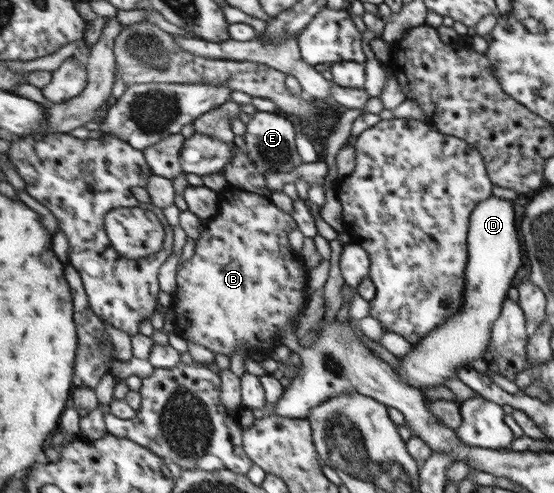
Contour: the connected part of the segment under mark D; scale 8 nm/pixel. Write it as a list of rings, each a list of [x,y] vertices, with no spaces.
[[[493,196],[485,198],[484,201],[480,201],[476,205],[470,217],[468,243],[469,264],[465,270],[466,293],[463,293],[463,305],[456,314],[447,318],[445,324],[437,326],[427,333],[427,336],[423,336],[418,342],[411,344],[411,350],[405,356],[397,358],[400,365],[394,374],[420,392],[422,392],[421,388],[440,385],[446,379],[454,378],[458,374],[458,370],[462,370],[462,368],[470,369],[470,362],[478,360],[478,358],[481,359],[485,353],[493,322],[500,316],[500,306],[504,304],[502,300],[506,296],[508,284],[520,266],[520,246],[518,246],[516,228],[514,228],[514,212],[512,212],[512,204],[509,200]]]

